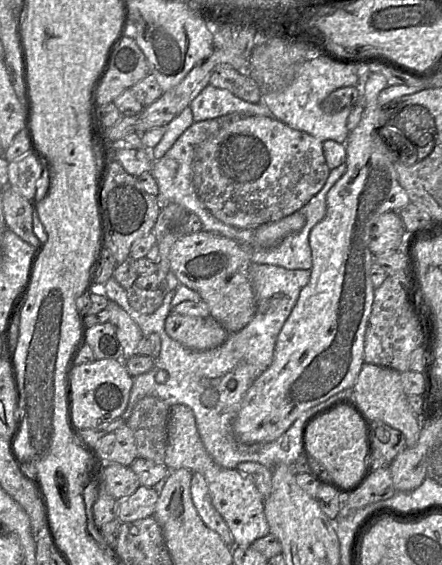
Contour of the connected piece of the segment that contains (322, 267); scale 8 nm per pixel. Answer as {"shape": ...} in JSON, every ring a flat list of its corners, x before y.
{"shape":[[379,72,371,73,363,84,360,84,361,98,363,113,361,120,357,127,349,132,345,148,346,148,346,172,344,175,334,184,327,194,327,212,324,219,318,223,311,231,309,236,310,247,312,250,313,265,310,269,310,280,307,285,300,292,299,298,292,309,289,317,285,321,282,329,280,330,275,348,274,355,271,364,253,381,247,392,245,393,240,408,232,423,232,434,240,445,263,445,267,442,273,441,284,433,290,425,306,410,312,408,315,405,324,402,331,396,353,387,359,372,364,364,364,344,365,334,368,326,368,320,372,312,372,304,374,300,375,287,370,279,370,268,374,263,374,256,370,250,370,241,372,237,373,227,378,217,386,212,395,211,398,212,410,203,409,198,398,182,397,174,394,165,390,159,390,150,384,145,383,133,380,134,380,129,386,123,386,114,383,112,382,107,378,104,379,93,388,87,386,78]]}

